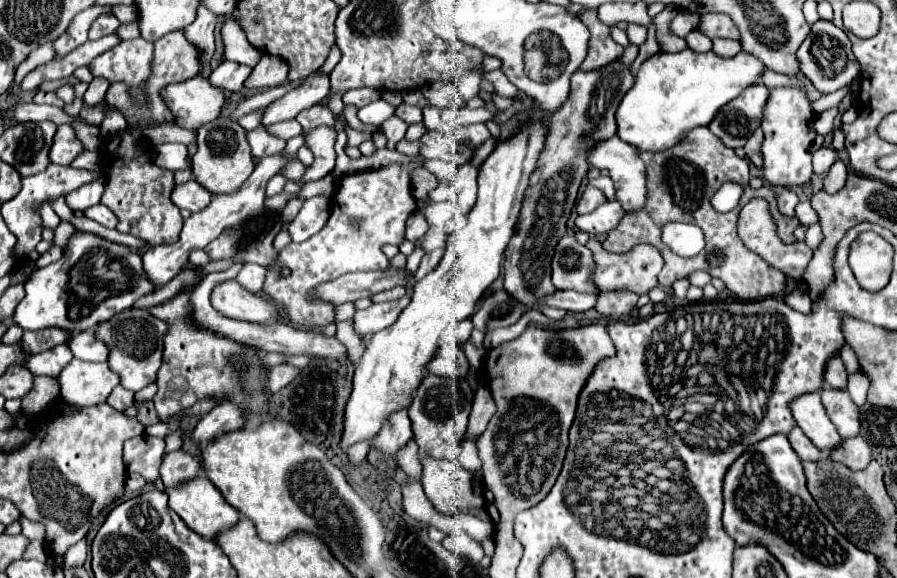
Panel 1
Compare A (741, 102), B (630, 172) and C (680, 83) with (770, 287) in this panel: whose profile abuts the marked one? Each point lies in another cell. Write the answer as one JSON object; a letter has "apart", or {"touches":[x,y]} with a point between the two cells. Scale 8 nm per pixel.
{"A":{"touches":[719,138]},"B":{"touches":[646,185]},"C":{"touches":[675,144]}}

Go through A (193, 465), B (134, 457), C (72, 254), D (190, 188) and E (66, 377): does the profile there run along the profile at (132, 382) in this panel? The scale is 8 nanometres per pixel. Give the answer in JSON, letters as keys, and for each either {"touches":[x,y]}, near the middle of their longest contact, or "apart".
{"A":"apart","B":"apart","C":{"touches":[111,317]},"D":"apart","E":{"touches":[114,372]}}

